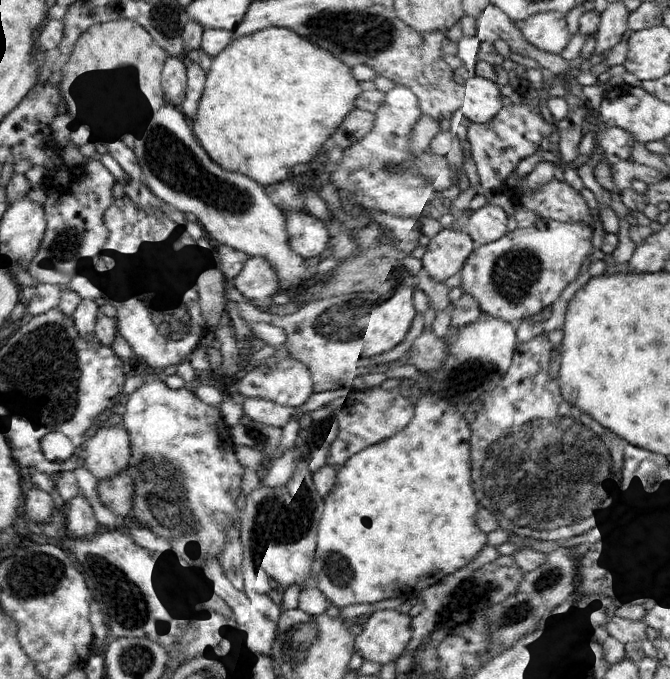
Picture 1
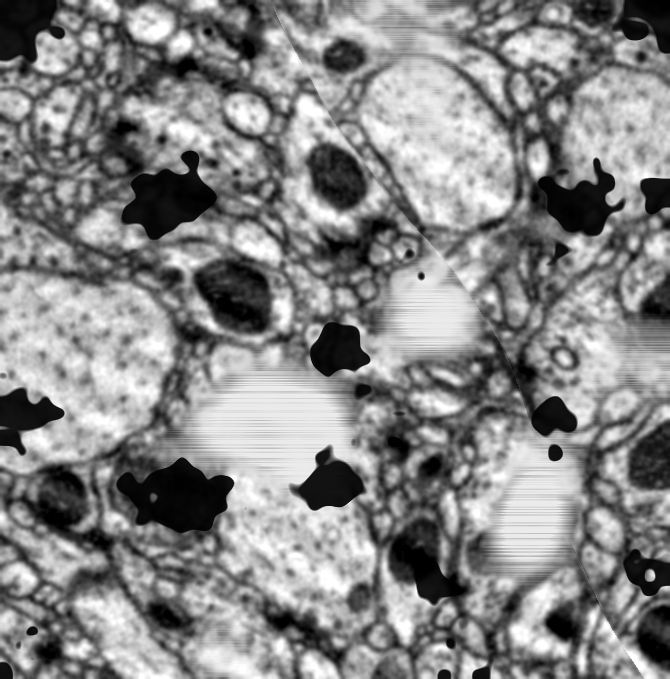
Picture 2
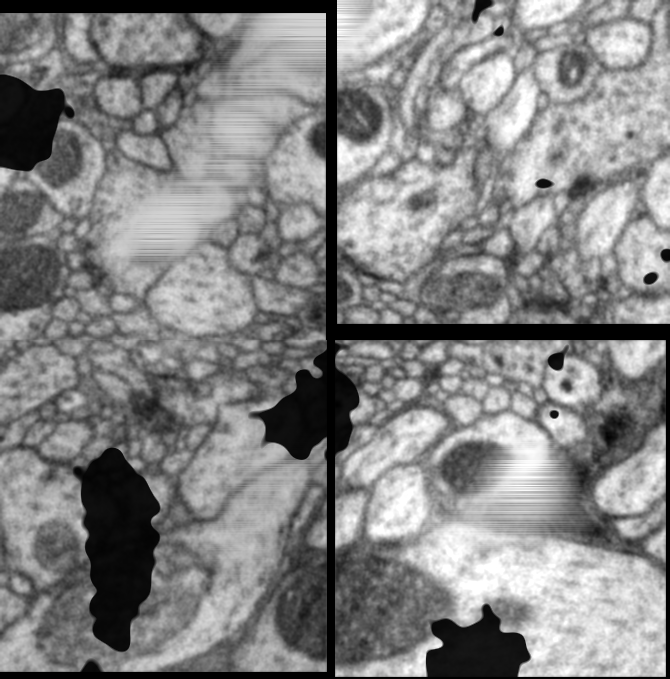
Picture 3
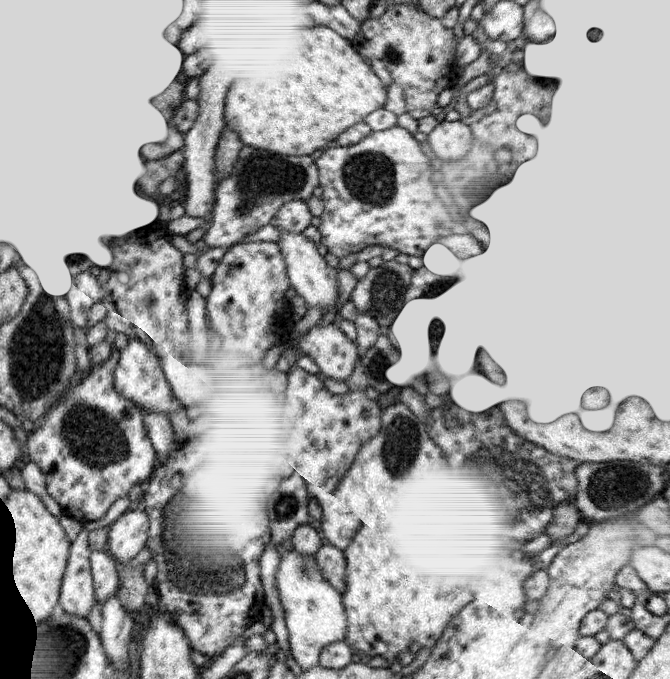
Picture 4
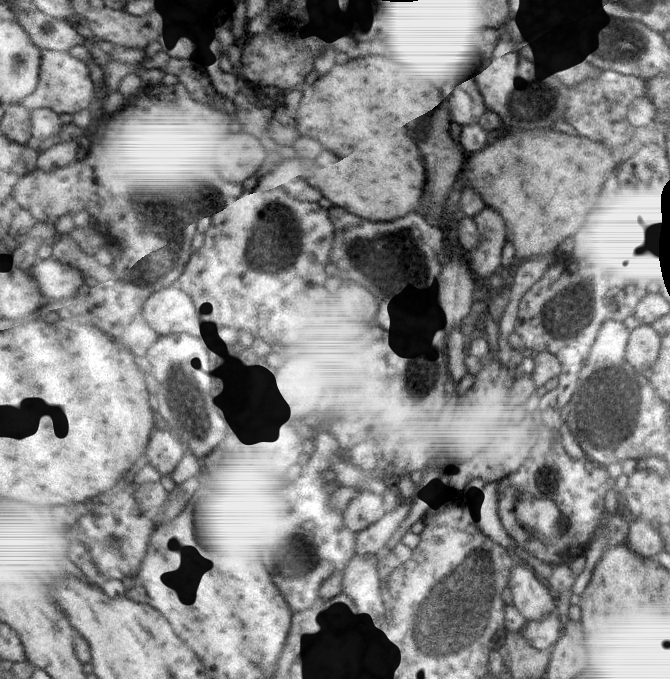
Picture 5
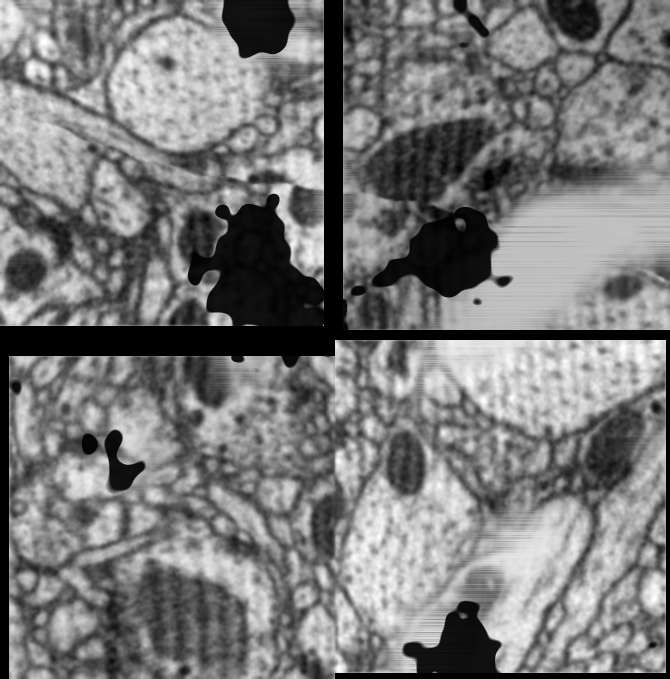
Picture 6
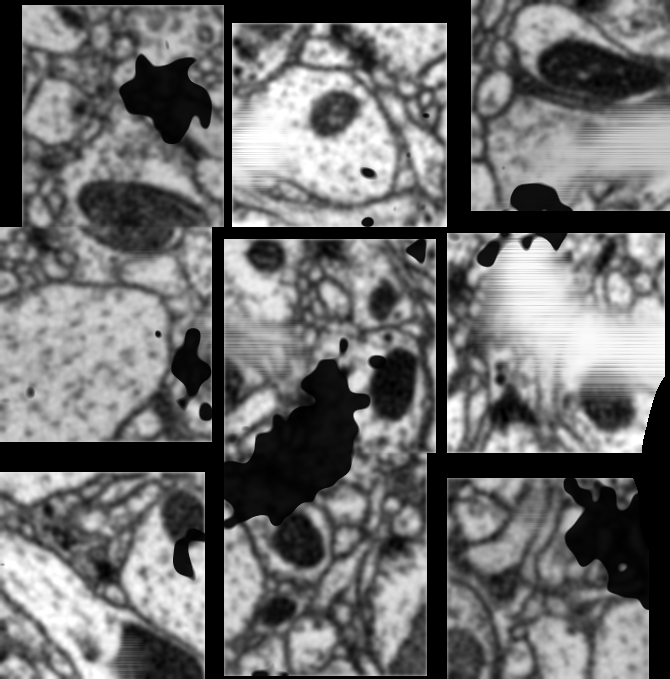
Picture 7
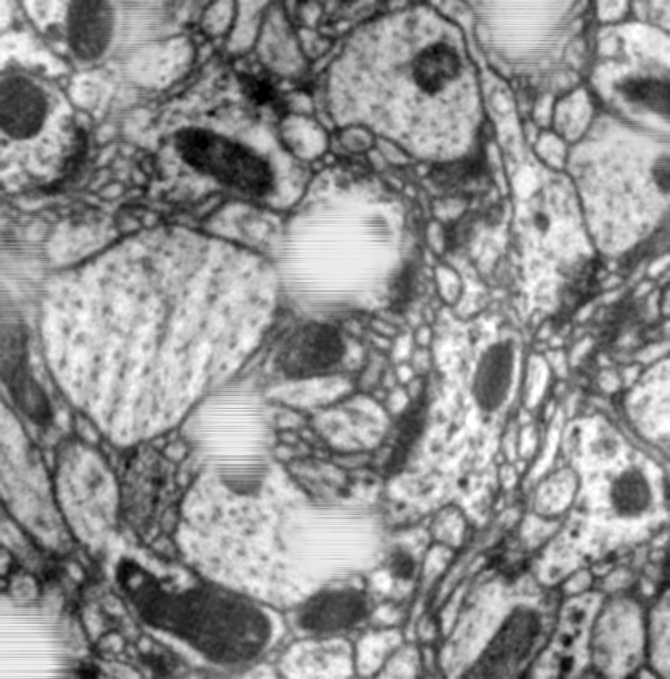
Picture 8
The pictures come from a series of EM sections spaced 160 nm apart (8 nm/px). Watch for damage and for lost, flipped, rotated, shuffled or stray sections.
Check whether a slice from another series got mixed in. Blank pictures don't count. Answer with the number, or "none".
3

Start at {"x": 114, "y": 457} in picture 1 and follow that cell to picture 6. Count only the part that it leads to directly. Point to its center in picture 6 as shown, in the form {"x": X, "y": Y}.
{"x": 72, "y": 621}

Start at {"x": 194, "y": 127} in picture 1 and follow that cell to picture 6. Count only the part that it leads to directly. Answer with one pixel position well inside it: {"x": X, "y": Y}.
{"x": 193, "y": 80}

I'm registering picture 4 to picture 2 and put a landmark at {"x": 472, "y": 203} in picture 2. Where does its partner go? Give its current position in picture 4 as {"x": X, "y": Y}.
{"x": 254, "y": 132}

